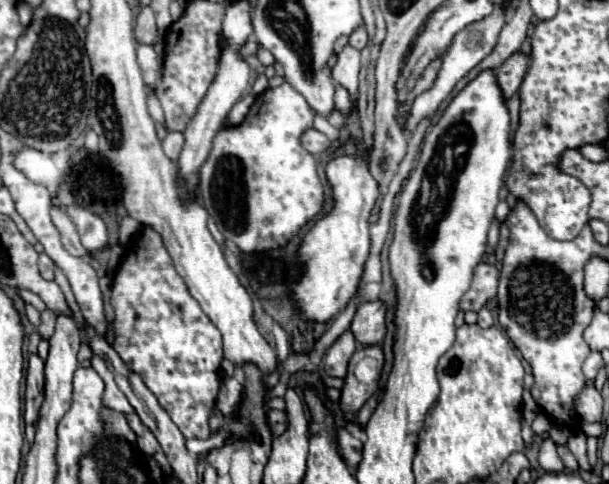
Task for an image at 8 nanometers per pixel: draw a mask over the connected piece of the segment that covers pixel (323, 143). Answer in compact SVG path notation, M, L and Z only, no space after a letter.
M312 128L302 136L302 146L306 146L306 150L312 152L312 154L320 154L320 152L328 150L332 146L332 142L322 132Z

